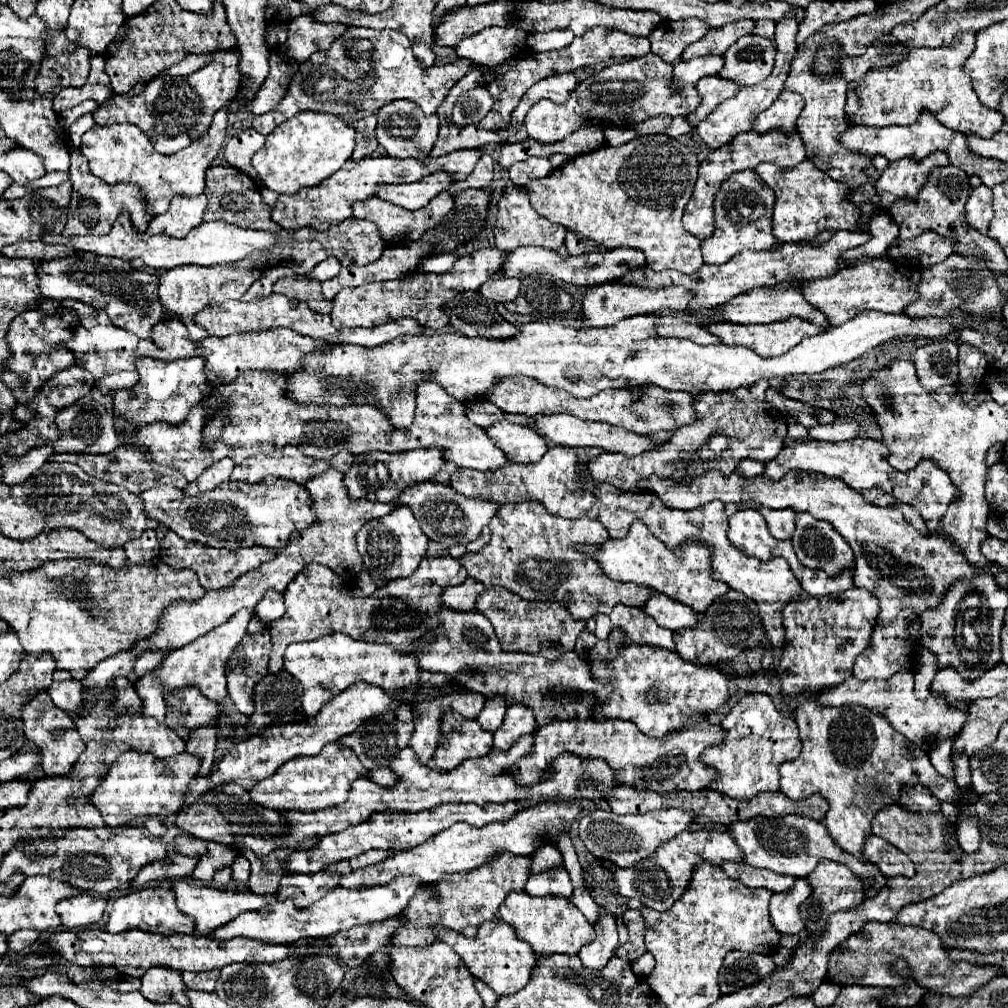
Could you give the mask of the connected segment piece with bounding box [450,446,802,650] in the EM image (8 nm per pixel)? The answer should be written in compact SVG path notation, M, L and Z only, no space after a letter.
M550 448L544 458L536 464L504 464L494 472L478 472L468 468L458 468L450 476L450 486L464 496L470 498L486 498L496 504L508 502L528 502L536 500L546 506L550 514L556 516L588 516L594 520L602 520L608 528L612 538L624 538L634 520L640 520L648 526L648 530L662 540L670 550L678 550L686 540L704 542L710 550L710 564L712 564L712 578L726 582L732 590L742 592L746 598L758 604L758 614L762 626L768 634L768 640L774 650L782 650L782 606L790 602L794 594L802 592L800 582L794 578L788 562L784 558L772 558L762 562L744 550L736 548L728 540L728 516L724 512L724 504L712 500L704 506L694 510L672 510L662 506L654 494L640 494L640 492L622 492L610 484L594 484L590 470L578 468L578 454L574 448Z

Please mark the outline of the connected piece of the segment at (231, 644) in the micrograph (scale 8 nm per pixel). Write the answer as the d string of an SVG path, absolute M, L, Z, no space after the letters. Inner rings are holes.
M240 610L230 622L210 630L210 634L204 634L202 638L196 638L194 642L170 652L166 656L166 662L158 674L146 674L142 682L138 682L136 692L144 702L144 714L156 718L158 722L164 722L166 716L166 702L162 698L162 690L176 690L182 686L198 686L206 698L214 698L214 702L222 702L228 696L226 690L226 678L224 678L224 664L230 658L232 650L238 646L242 636L246 634L246 626L252 618L252 610Z

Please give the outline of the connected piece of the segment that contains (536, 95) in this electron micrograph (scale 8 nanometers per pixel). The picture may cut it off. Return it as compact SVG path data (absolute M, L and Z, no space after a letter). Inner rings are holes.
M556 74L554 78L544 78L542 82L534 84L534 86L522 96L518 108L514 110L512 126L522 124L524 118L526 118L526 114L528 114L528 110L530 110L536 102L540 102L542 98L552 100L552 102L556 102L556 104L564 104L564 102L570 98L570 94L576 90L576 86L578 86L578 80L576 80L574 74Z

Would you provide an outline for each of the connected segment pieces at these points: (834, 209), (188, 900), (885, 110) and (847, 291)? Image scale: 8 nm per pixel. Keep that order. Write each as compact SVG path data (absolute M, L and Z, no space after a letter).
M808 160L794 168L780 168L774 164L756 166L754 172L774 190L774 210L772 210L772 234L782 242L800 242L818 236L822 230L854 230L860 222L858 208L848 202L848 186L822 174Z
M174 882L176 892L176 904L184 914L190 914L196 920L198 934L212 934L216 928L228 924L238 914L248 910L258 910L270 902L270 898L276 898L276 894L254 894L254 892L230 892L230 890L216 890L216 888L198 888L188 882Z
M960 32L952 46L946 48L910 48L900 64L870 70L862 80L848 84L846 114L854 114L854 124L892 126L914 124L922 112L930 112L946 128L966 132L974 130L982 138L996 134L1004 116L986 108L974 92L972 78L964 72L964 64L974 52L976 32Z
M874 260L852 268L842 268L826 278L796 282L796 286L802 290L806 302L824 312L830 326L840 326L862 310L878 310L884 314L902 312L910 302L918 300L916 282L920 282L918 270L898 270L894 262Z

